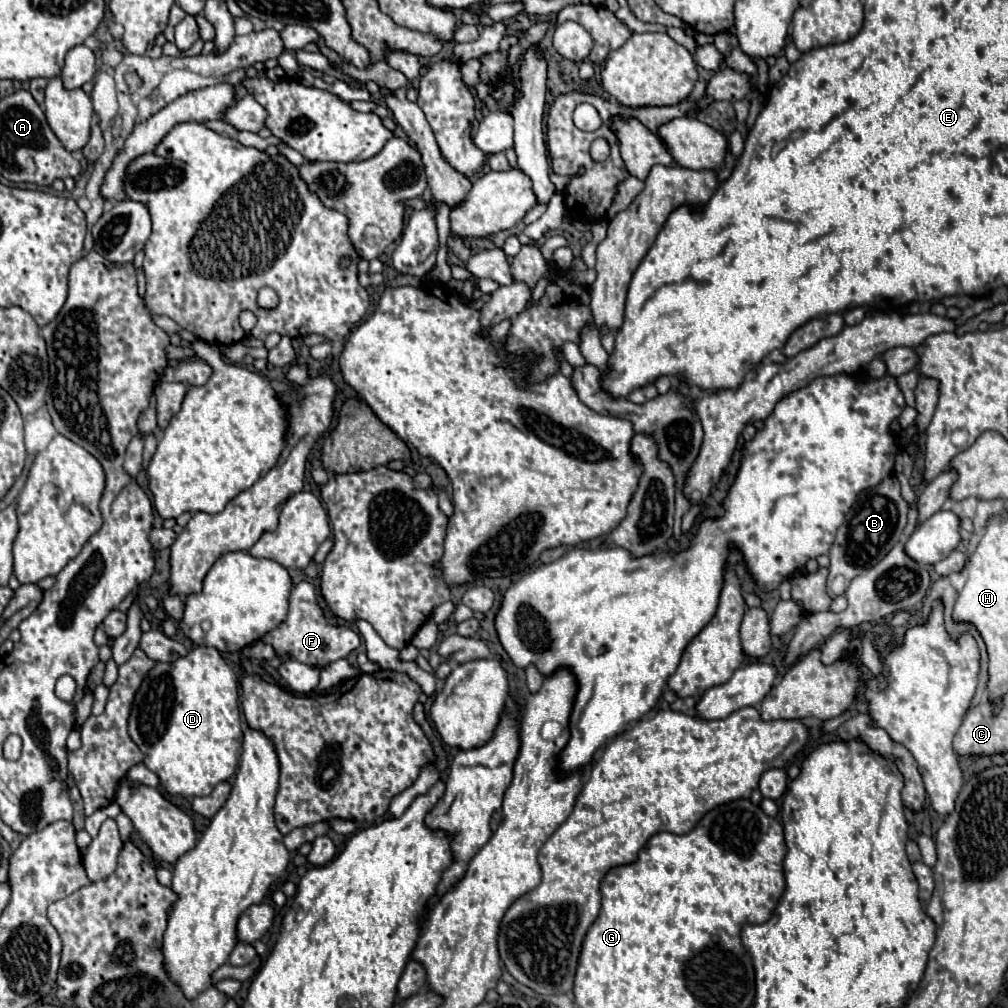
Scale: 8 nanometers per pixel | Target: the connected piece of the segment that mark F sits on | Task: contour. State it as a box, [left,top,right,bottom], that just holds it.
[263,581,361,669]

